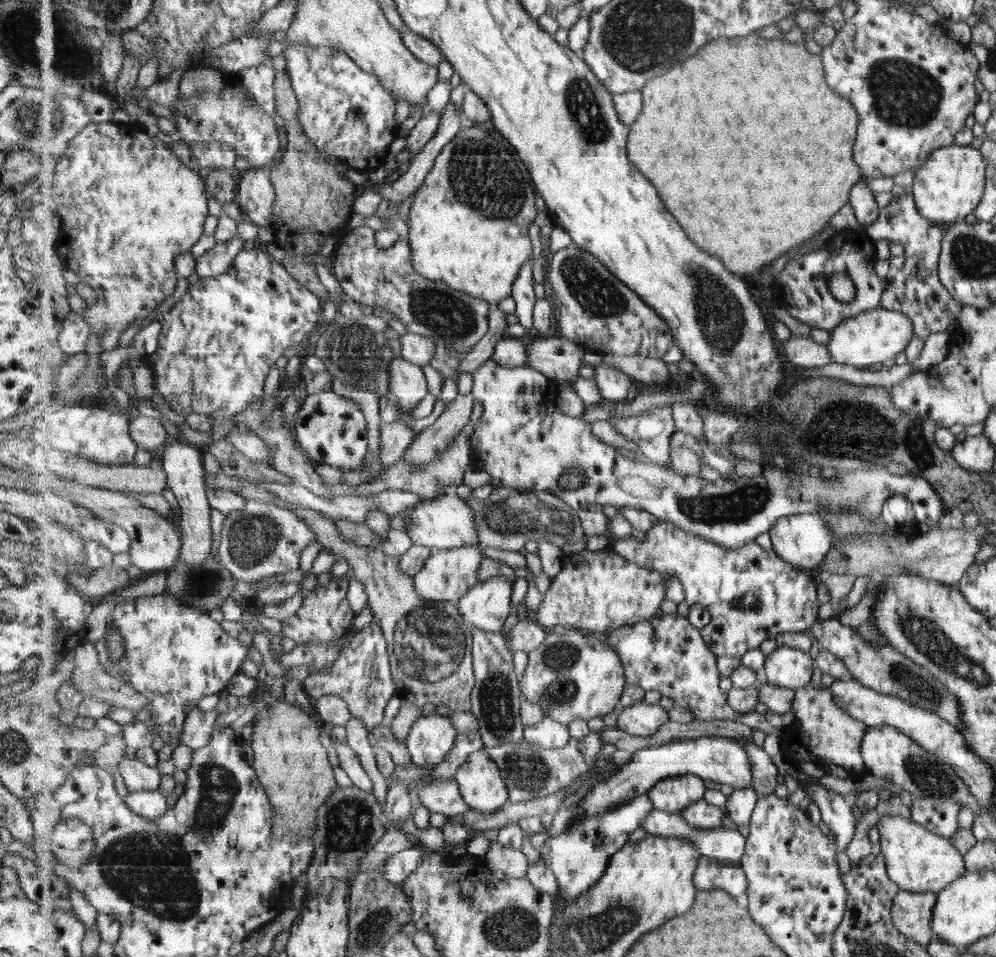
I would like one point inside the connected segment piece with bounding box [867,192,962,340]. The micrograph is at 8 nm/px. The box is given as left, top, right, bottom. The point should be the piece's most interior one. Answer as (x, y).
(914, 290)

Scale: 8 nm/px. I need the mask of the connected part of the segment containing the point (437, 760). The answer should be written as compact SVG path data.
M437 713L421 716L415 721L408 737L413 763L425 768L444 763L449 752L456 747L457 736L458 729L449 716Z

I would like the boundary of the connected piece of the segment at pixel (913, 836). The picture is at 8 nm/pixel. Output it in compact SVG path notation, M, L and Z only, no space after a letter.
M883 816L877 827L881 835L880 843L888 878L899 886L899 890L937 894L965 874L963 854L950 839L937 836L923 825L901 816Z

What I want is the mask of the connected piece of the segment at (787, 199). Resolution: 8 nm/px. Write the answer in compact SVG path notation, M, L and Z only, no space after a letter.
M757 34L713 39L705 44L701 52L697 52L697 56L685 60L685 64L679 64L677 68L671 68L659 78L653 78L643 88L645 108L637 122L631 126L633 132L629 134L629 158L633 160L633 164L637 164L637 168L641 168L641 172L645 172L645 176L649 176L649 180L653 180L667 208L673 212L673 216L677 216L677 220L681 220L681 224L685 224L685 232L689 232L689 238L693 242L701 244L705 252L721 256L721 260L729 264L731 273L739 277L751 275L761 271L763 266L772 264L780 255L816 238L829 225L829 220L843 208L843 204L850 203L853 185L865 178L854 156L860 127L858 110L849 99L841 98L829 86L822 57L807 52L802 43L788 42L782 38L766 39Z

